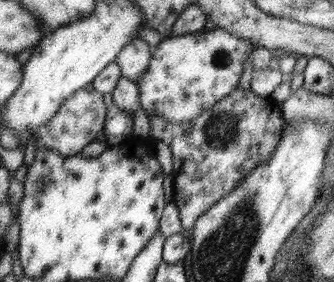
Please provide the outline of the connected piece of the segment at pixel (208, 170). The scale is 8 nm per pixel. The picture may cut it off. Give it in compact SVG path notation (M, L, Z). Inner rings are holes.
M240 83L230 96L226 96L210 110L202 112L192 122L186 122L186 125L170 124L158 115L153 115L149 120L150 136L155 141L166 143L173 155L173 170L170 174L173 179L174 195L171 202L178 207L181 226L184 230L192 229L202 214L212 206L216 206L222 198L226 198L259 163L270 159L278 142L282 140L286 123L282 119L280 108L276 107L270 97L262 98L250 91L241 90Z

